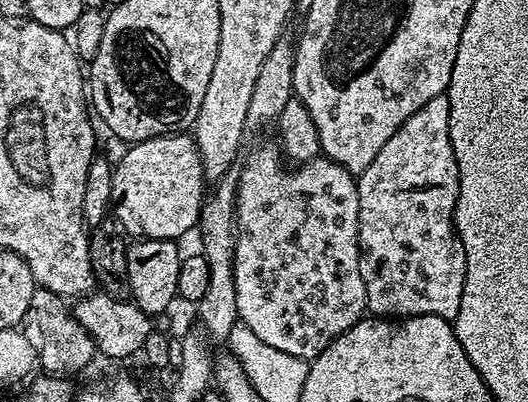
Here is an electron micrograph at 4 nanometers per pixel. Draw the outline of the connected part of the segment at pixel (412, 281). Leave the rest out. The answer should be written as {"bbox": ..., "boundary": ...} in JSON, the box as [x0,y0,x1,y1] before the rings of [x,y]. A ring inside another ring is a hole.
{"bbox":[357,95,467,319],"boundary":[[[446,95],[429,99],[429,103],[425,103],[416,111],[391,136],[389,143],[385,143],[385,147],[381,147],[381,151],[377,151],[377,159],[373,159],[373,163],[369,163],[369,167],[365,167],[365,171],[358,174],[357,184],[359,186],[359,252],[361,254],[359,266],[367,292],[368,310],[372,314],[390,315],[395,319],[419,317],[422,313],[454,319],[461,307],[467,264],[465,263],[463,244],[459,234],[455,231],[455,204],[459,198],[459,168],[457,167],[457,159],[453,155],[453,143],[449,139],[449,99]]]}

